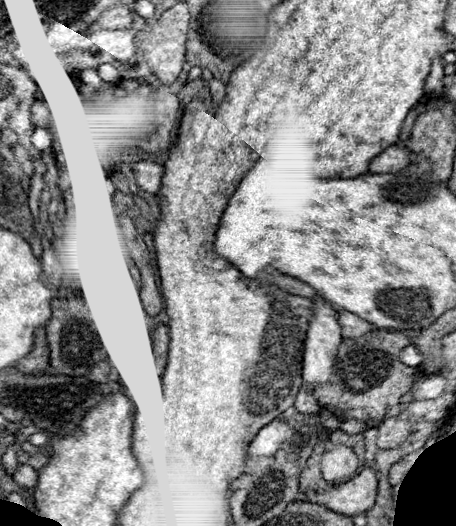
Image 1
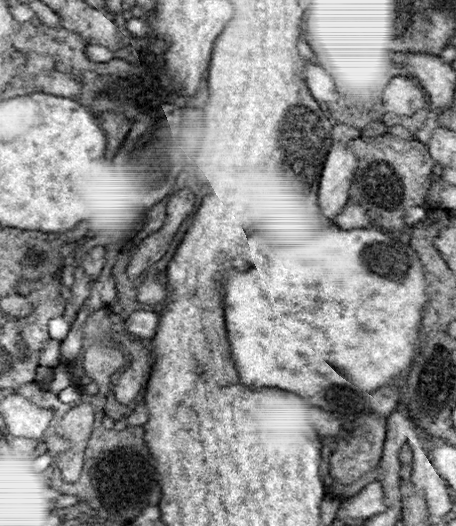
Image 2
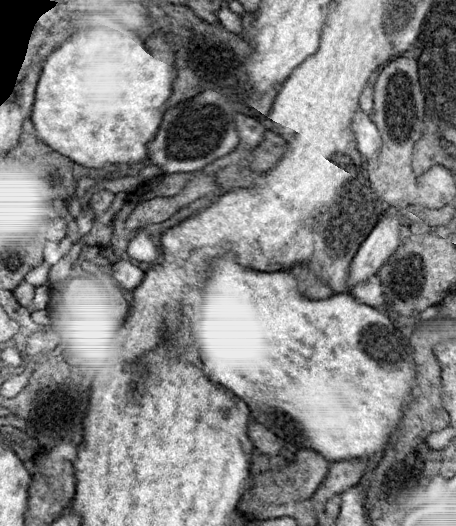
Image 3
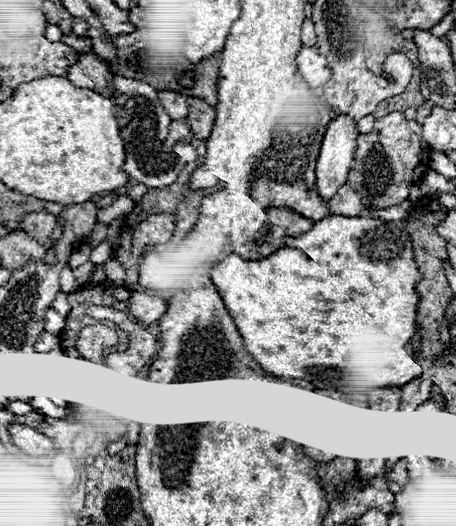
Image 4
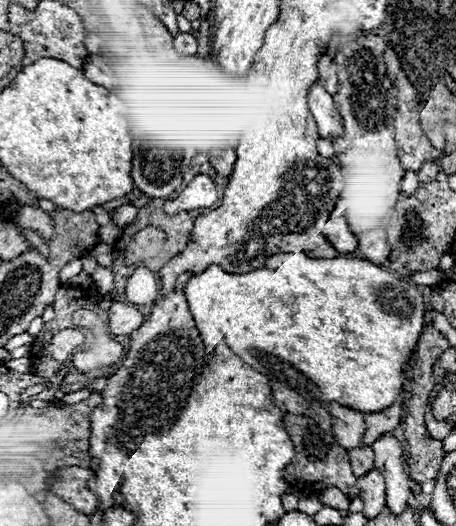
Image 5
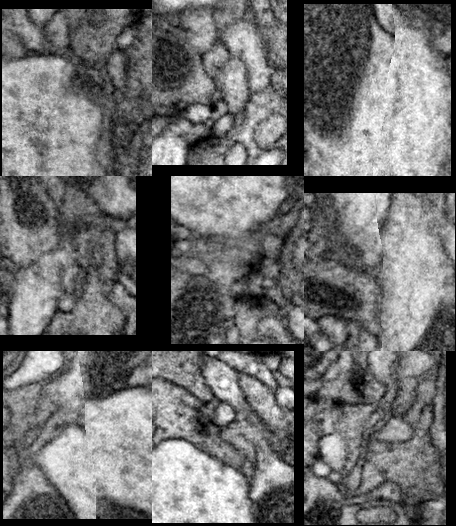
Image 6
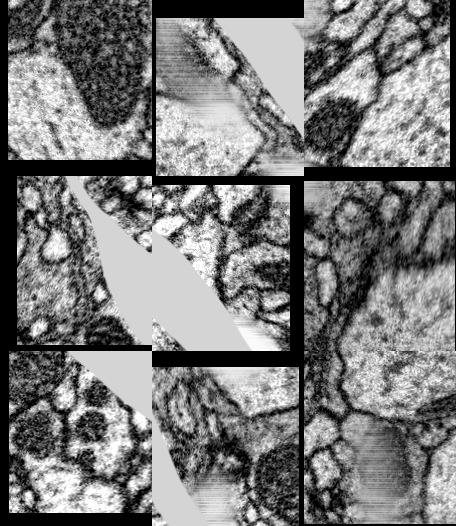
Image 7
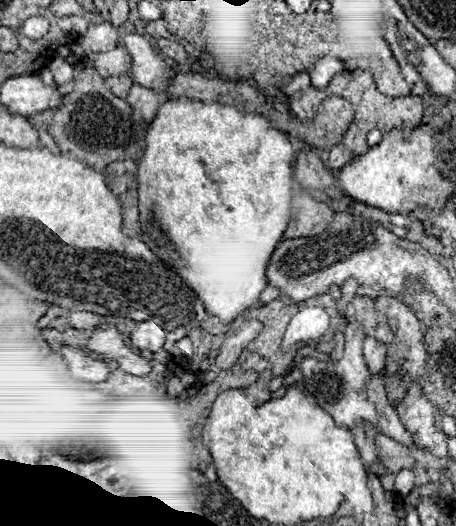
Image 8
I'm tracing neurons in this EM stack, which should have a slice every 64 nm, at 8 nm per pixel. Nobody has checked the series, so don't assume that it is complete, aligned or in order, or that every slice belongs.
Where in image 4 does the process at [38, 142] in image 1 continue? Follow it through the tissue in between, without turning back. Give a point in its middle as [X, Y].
[55, 322]

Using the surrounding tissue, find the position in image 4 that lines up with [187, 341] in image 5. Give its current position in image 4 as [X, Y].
[221, 329]

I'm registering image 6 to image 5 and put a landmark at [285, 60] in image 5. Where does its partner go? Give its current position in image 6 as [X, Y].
[419, 216]

